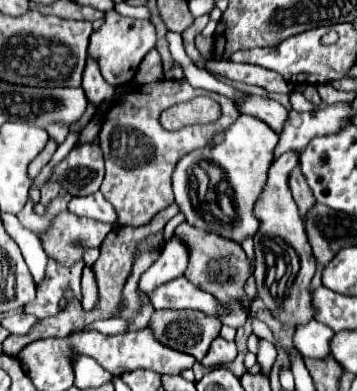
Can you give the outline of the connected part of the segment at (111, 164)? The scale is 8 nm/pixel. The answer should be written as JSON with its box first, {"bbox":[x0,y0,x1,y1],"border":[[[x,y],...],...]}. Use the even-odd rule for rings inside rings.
{"bbox":[98,79,240,227],"border":[[[164,79],[164,81],[146,83],[130,91],[120,103],[114,103],[102,121],[98,145],[106,161],[106,177],[102,181],[100,191],[116,209],[118,225],[120,227],[148,225],[148,221],[152,221],[152,217],[158,211],[172,205],[174,193],[170,189],[170,173],[174,171],[178,157],[182,157],[182,153],[188,153],[190,149],[198,149],[198,145],[206,145],[206,137],[212,137],[214,133],[218,133],[218,129],[224,129],[230,123],[234,123],[238,115],[240,115],[238,109],[234,109],[234,103],[228,97],[214,91],[194,89],[186,79],[180,81]],[[198,95],[212,97],[214,101],[220,103],[222,115],[218,121],[206,125],[188,125],[178,131],[166,131],[160,125],[158,121],[160,111],[176,103],[190,101]]]}

